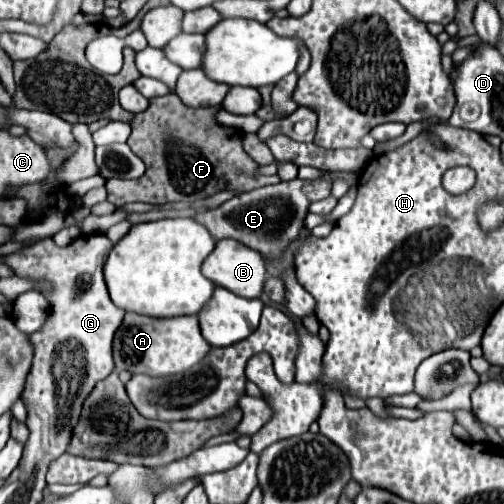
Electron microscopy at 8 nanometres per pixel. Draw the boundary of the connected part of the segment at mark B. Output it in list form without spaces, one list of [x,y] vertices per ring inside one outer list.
[[[222,239],[216,243],[216,251],[210,253],[202,265],[202,273],[204,277],[208,277],[214,285],[218,287],[224,287],[240,297],[246,297],[246,299],[256,299],[262,295],[264,291],[264,283],[266,283],[266,263],[264,263],[264,257],[242,245],[240,241],[236,239]]]

